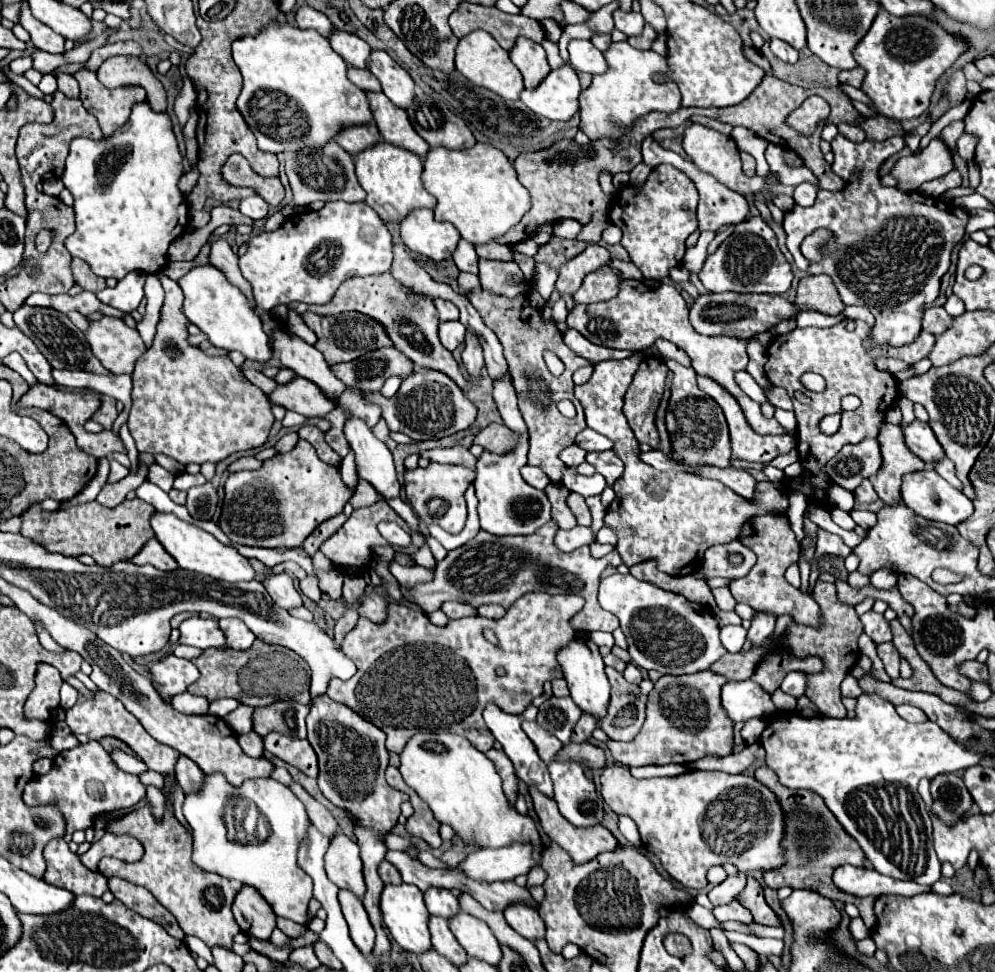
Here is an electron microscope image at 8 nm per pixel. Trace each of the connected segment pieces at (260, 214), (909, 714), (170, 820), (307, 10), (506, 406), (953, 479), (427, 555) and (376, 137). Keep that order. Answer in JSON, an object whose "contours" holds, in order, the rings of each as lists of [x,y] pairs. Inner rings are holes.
{"contours":[[[[253,195],[253,197],[247,197],[241,201],[239,211],[251,219],[263,219],[263,217],[267,217],[269,205],[259,195]]],[[[899,705],[899,707],[897,707],[897,713],[899,713],[905,721],[909,721],[909,723],[925,723],[925,721],[927,721],[927,715],[925,715],[921,709],[913,707],[913,705]]],[[[141,805],[139,809],[123,817],[107,821],[105,831],[107,833],[113,831],[117,835],[133,835],[145,847],[145,861],[133,863],[133,869],[101,871],[105,877],[119,877],[151,891],[151,895],[175,915],[185,935],[195,935],[203,939],[207,945],[221,945],[221,947],[233,945],[233,937],[241,929],[233,917],[231,905],[243,885],[231,883],[229,879],[221,879],[219,875],[205,873],[191,861],[193,835],[173,815],[169,807],[165,807],[165,813],[161,819],[155,819],[151,805]]],[[[301,7],[295,17],[297,17],[297,27],[315,29],[323,37],[329,37],[333,33],[333,29],[335,29],[333,23],[329,21],[329,17],[323,15],[321,11],[313,9],[313,7]]],[[[509,371],[493,381],[493,399],[501,411],[503,423],[513,431],[525,431],[525,423],[517,409],[517,395]]],[[[951,459],[939,461],[939,463],[935,465],[935,471],[937,471],[945,481],[949,481],[955,489],[963,489],[963,483],[959,481],[959,477],[957,477],[957,473],[955,473],[955,465],[951,463]]],[[[423,545],[423,547],[421,547],[417,553],[413,553],[411,557],[417,561],[417,565],[423,565],[423,567],[435,567],[435,559],[433,559],[433,555],[431,555],[431,551],[429,551],[427,545]]],[[[373,121],[367,123],[367,125],[359,125],[359,127],[349,127],[349,129],[341,131],[341,135],[337,137],[337,143],[351,157],[357,157],[361,151],[377,145],[379,141],[381,141],[381,135],[379,135],[379,129]]]]}

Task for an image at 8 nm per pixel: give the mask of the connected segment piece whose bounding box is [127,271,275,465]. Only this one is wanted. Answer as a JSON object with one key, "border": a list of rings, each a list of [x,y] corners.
{"border":[[[163,271],[155,273],[165,289],[165,303],[161,307],[161,319],[157,325],[157,335],[153,345],[137,359],[135,371],[133,371],[133,407],[129,413],[129,431],[131,437],[137,443],[137,449],[143,453],[151,455],[167,455],[181,465],[189,463],[219,463],[231,453],[245,451],[245,449],[255,449],[261,447],[269,431],[273,427],[273,413],[271,413],[271,403],[267,395],[257,389],[253,383],[249,383],[243,375],[243,371],[227,357],[207,357],[199,347],[191,347],[187,339],[187,319],[181,313],[181,303],[183,303],[183,291],[177,285],[177,281],[169,279]]]}

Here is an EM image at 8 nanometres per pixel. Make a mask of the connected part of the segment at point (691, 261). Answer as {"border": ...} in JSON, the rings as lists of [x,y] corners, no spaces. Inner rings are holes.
{"border":[[[703,231],[701,237],[699,237],[699,241],[697,241],[697,245],[691,247],[691,249],[687,249],[687,253],[685,253],[685,257],[683,257],[683,265],[685,265],[691,273],[695,273],[695,275],[701,273],[701,269],[703,269],[703,265],[705,265],[705,259],[707,259],[707,247],[709,247],[709,243],[711,243],[713,237],[715,237],[715,233]]]}

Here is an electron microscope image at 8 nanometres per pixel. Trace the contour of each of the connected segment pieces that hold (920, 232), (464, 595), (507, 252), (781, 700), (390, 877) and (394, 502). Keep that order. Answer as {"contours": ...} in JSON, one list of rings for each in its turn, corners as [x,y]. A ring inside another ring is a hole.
{"contours":[[[[837,135],[831,143],[835,161],[831,164],[831,169],[840,177],[847,181],[845,189],[831,193],[831,191],[819,191],[815,203],[811,207],[803,209],[791,209],[785,213],[785,233],[787,233],[787,249],[791,251],[795,265],[811,275],[827,273],[835,285],[837,291],[843,299],[845,305],[861,305],[867,307],[875,315],[875,325],[871,333],[863,339],[863,345],[871,349],[873,345],[909,345],[917,339],[921,333],[921,319],[923,319],[923,305],[929,305],[937,299],[939,295],[939,285],[941,277],[947,273],[949,263],[951,263],[951,251],[953,247],[963,239],[965,235],[965,225],[969,219],[969,213],[945,203],[941,199],[933,199],[927,195],[909,195],[901,193],[893,187],[881,187],[879,183],[879,165],[891,157],[893,153],[901,151],[905,145],[903,137],[891,137],[887,141],[863,141],[863,143],[851,143],[849,139]],[[825,227],[837,233],[837,243],[829,247],[827,257],[821,263],[811,263],[801,255],[801,241],[815,229]],[[891,261],[899,261],[897,271],[893,269]]],[[[549,521],[545,527],[541,527],[541,531],[537,531],[535,535],[527,535],[527,537],[519,537],[519,539],[507,539],[507,537],[503,537],[503,539],[499,539],[497,535],[491,535],[491,533],[485,533],[485,531],[479,531],[477,533],[477,537],[475,539],[471,539],[469,543],[465,543],[465,547],[459,547],[457,551],[451,551],[451,553],[447,553],[447,557],[443,559],[443,561],[439,561],[437,563],[437,571],[435,571],[435,579],[431,581],[431,583],[419,583],[413,591],[405,591],[403,587],[401,587],[401,591],[403,591],[403,597],[405,599],[409,599],[409,601],[415,601],[425,613],[433,613],[433,611],[437,611],[439,607],[441,607],[441,603],[445,603],[445,601],[459,601],[459,603],[467,603],[467,605],[471,605],[471,607],[481,607],[481,605],[491,605],[491,603],[497,603],[497,605],[501,605],[501,607],[505,607],[505,609],[509,609],[521,595],[525,595],[525,593],[531,593],[531,591],[543,591],[543,593],[575,593],[575,595],[581,595],[583,599],[585,599],[585,607],[575,615],[575,617],[571,617],[571,627],[575,629],[575,631],[583,631],[583,633],[591,633],[591,631],[613,631],[613,629],[617,629],[619,627],[619,619],[613,615],[613,613],[609,613],[609,611],[605,611],[601,605],[599,605],[599,601],[597,601],[597,589],[599,589],[599,579],[601,579],[601,573],[605,571],[605,567],[609,565],[609,561],[607,561],[607,557],[603,557],[603,559],[593,559],[591,557],[591,553],[589,553],[589,547],[585,545],[585,547],[579,547],[579,549],[575,549],[575,551],[571,551],[571,553],[563,553],[563,551],[559,551],[557,547],[555,547],[555,543],[553,543],[553,535],[555,535],[555,531],[557,531],[559,527],[557,527],[557,523],[555,521]]],[[[485,243],[481,247],[475,247],[477,255],[483,259],[491,259],[491,261],[513,261],[513,253],[507,245],[499,245],[499,243]]],[[[775,689],[775,693],[771,693],[771,701],[779,711],[793,711],[797,705],[797,699],[793,699],[791,695],[785,695],[781,689]]],[[[383,861],[383,863],[379,865],[379,877],[381,877],[381,881],[383,881],[385,885],[401,885],[401,883],[403,883],[399,871],[397,871],[389,861]]],[[[399,497],[397,499],[391,499],[389,501],[389,505],[409,523],[409,527],[415,527],[415,529],[419,529],[419,523],[417,523],[417,517],[415,517],[415,513],[413,513],[413,509],[407,505],[407,503],[403,503]]]]}

